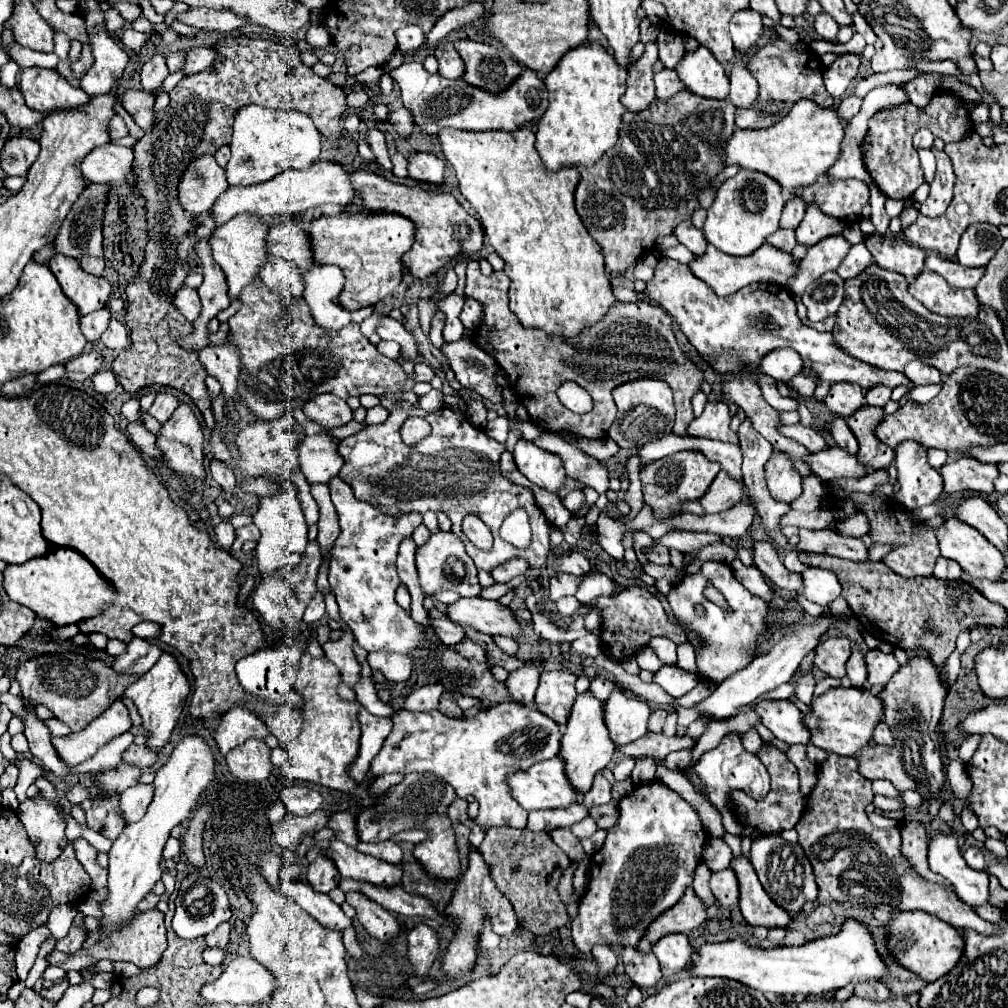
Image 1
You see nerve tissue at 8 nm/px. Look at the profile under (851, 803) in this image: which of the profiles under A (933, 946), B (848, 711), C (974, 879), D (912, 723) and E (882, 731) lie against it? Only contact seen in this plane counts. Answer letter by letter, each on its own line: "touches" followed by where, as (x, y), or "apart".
A: touches (934, 915)
B: touches (841, 755)
C: touches (962, 900)
D: touches (860, 772)
E: apart

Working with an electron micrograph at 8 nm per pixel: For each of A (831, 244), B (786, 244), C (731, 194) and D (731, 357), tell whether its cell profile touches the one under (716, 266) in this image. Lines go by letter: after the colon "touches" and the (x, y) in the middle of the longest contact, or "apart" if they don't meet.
A: touches (792, 274)
B: touches (777, 248)
C: touches (734, 255)
D: touches (735, 291)

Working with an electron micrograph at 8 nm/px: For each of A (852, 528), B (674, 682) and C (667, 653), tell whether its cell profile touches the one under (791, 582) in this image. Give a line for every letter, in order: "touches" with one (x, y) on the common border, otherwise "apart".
A: apart
B: apart
C: apart

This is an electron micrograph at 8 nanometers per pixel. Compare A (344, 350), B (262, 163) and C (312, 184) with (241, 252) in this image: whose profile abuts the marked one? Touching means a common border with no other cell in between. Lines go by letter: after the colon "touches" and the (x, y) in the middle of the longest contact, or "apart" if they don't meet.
A: touches (246, 286)
B: apart
C: touches (237, 215)

